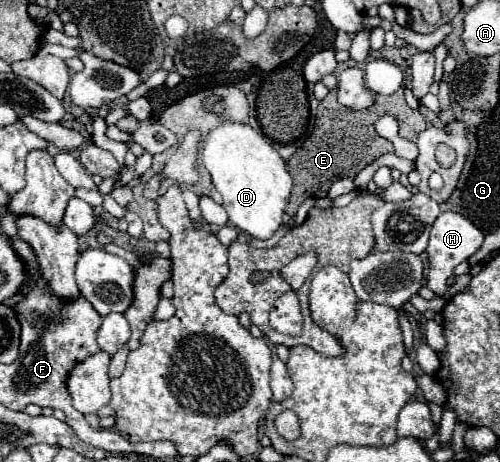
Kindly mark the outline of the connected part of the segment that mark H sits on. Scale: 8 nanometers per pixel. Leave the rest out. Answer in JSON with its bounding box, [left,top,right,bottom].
[426,212,484,298]

